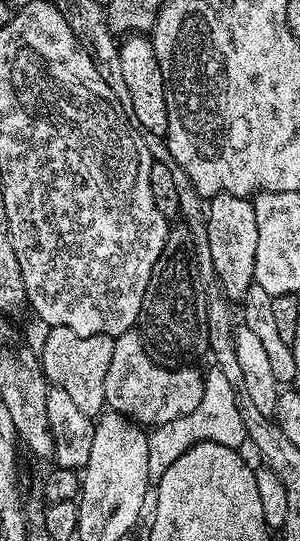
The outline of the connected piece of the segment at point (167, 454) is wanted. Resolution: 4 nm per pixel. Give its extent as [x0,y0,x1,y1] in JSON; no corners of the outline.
[147,368,247,480]

